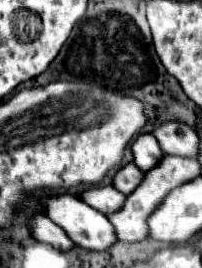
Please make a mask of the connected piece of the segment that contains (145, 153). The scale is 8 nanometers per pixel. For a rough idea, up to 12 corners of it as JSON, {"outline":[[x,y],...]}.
{"outline":[[153,134],[139,136],[131,150],[135,166],[143,172],[153,168],[161,146]]}

